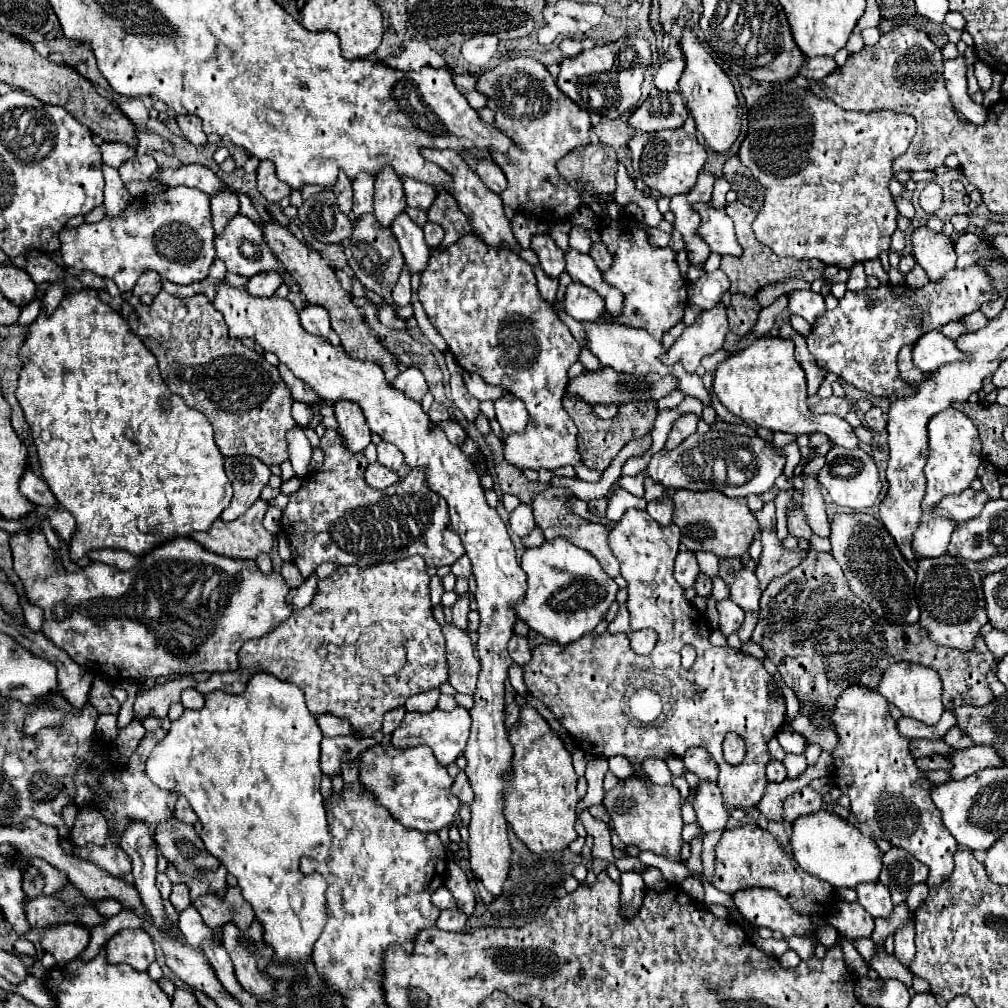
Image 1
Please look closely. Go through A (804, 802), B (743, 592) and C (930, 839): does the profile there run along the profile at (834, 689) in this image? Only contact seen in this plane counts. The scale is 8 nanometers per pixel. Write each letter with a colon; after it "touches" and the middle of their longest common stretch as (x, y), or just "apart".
A: apart
B: touches (759, 601)
C: touches (842, 693)

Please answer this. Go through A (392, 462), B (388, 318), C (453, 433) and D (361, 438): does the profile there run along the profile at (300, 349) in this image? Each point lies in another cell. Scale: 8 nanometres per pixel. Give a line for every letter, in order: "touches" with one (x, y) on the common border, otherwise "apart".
A: touches (397, 447)
B: apart
C: touches (444, 434)
D: touches (360, 408)

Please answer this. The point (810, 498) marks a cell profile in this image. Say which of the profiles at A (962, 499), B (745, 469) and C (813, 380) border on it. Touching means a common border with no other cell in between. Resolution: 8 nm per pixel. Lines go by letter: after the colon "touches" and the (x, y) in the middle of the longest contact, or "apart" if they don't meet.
A: apart
B: apart
C: apart

